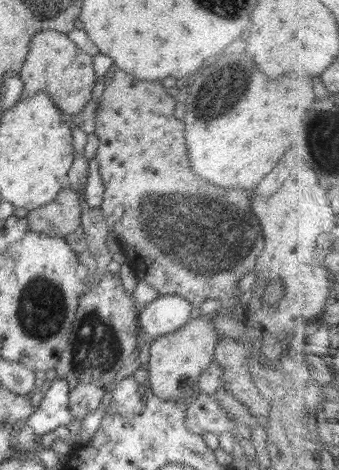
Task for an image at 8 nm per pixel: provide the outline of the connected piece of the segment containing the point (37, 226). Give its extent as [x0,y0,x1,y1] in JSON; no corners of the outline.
[26,186,81,237]

